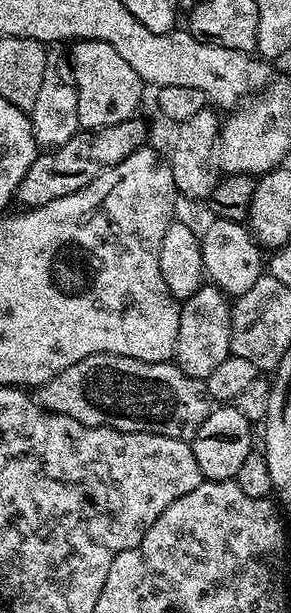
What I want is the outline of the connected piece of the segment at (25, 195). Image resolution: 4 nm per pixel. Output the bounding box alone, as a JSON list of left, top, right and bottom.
[16,117,148,208]

